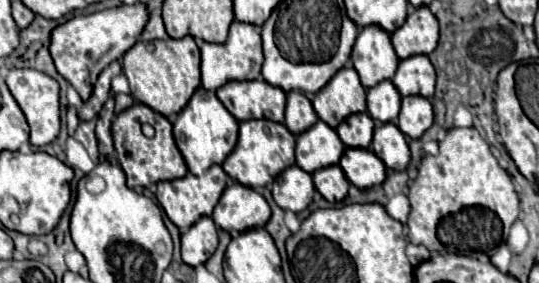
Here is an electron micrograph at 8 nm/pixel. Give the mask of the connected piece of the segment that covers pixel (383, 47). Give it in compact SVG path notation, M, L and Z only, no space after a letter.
M363 26L357 36L357 42L353 46L351 62L353 62L355 70L359 72L365 88L371 88L375 84L379 84L381 80L391 80L397 70L397 64L399 64L397 54L391 46L391 34L387 34L387 30L379 30L379 26Z

